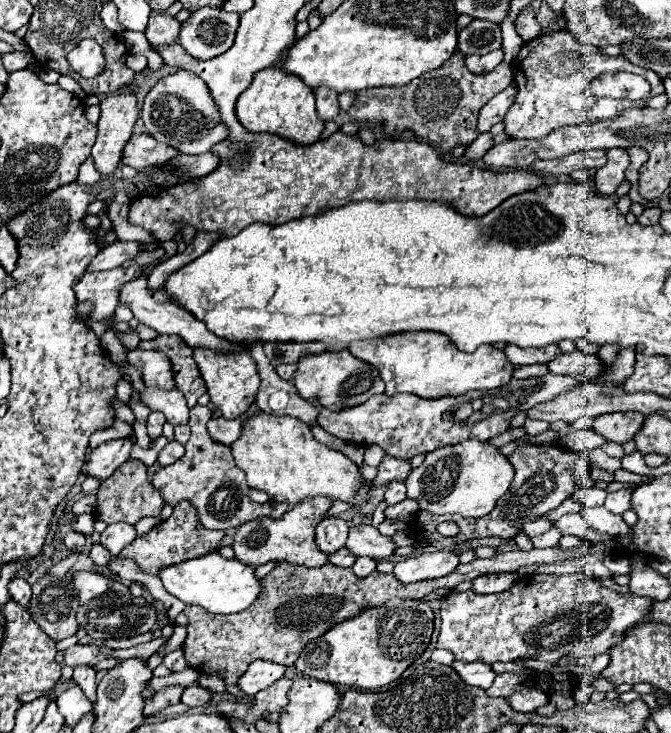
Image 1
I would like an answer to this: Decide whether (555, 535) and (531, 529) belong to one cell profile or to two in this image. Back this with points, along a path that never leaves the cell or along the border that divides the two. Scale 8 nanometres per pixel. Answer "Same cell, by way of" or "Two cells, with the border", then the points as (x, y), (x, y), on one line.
Two cells, with the border (531, 540), (536, 536), (540, 536), (543, 533), (546, 533), (552, 526)

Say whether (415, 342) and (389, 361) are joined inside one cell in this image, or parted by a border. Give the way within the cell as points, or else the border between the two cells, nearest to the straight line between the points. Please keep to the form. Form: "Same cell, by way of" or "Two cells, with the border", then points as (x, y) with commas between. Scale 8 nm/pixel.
Same cell, by way of (403, 356)

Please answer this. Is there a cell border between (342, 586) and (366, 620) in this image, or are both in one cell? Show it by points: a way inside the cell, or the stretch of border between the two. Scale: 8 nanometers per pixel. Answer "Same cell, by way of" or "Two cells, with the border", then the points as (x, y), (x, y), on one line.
Two cells, with the border (313, 640), (325, 634), (339, 623), (342, 623), (345, 619), (356, 617), (366, 608), (384, 605), (388, 600), (393, 600), (394, 598), (417, 599)

